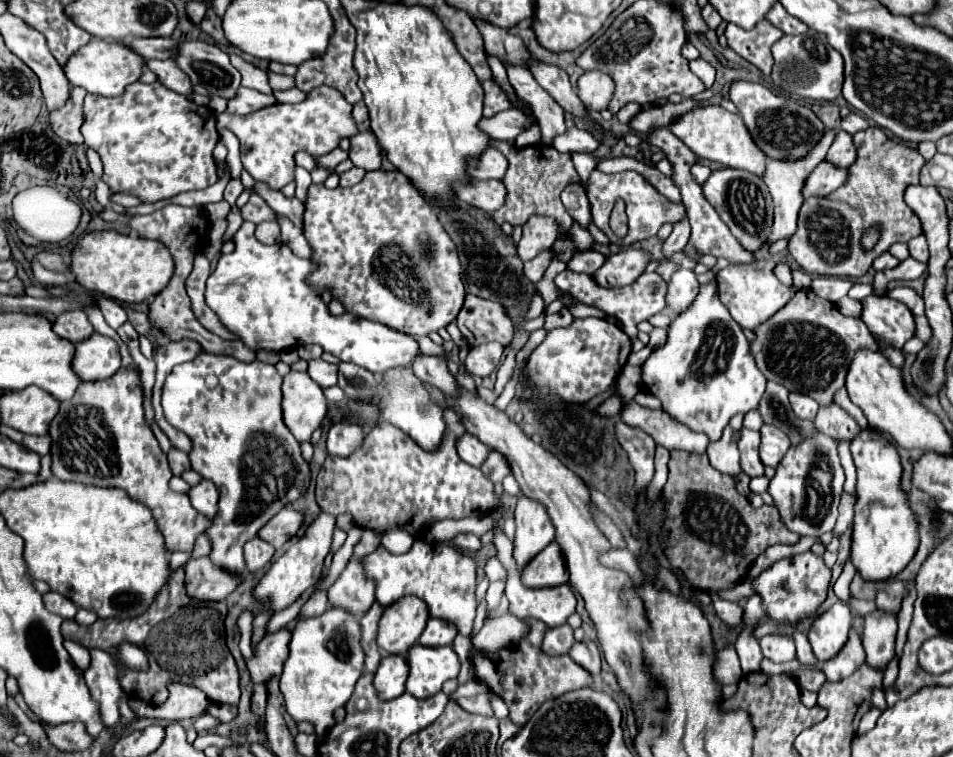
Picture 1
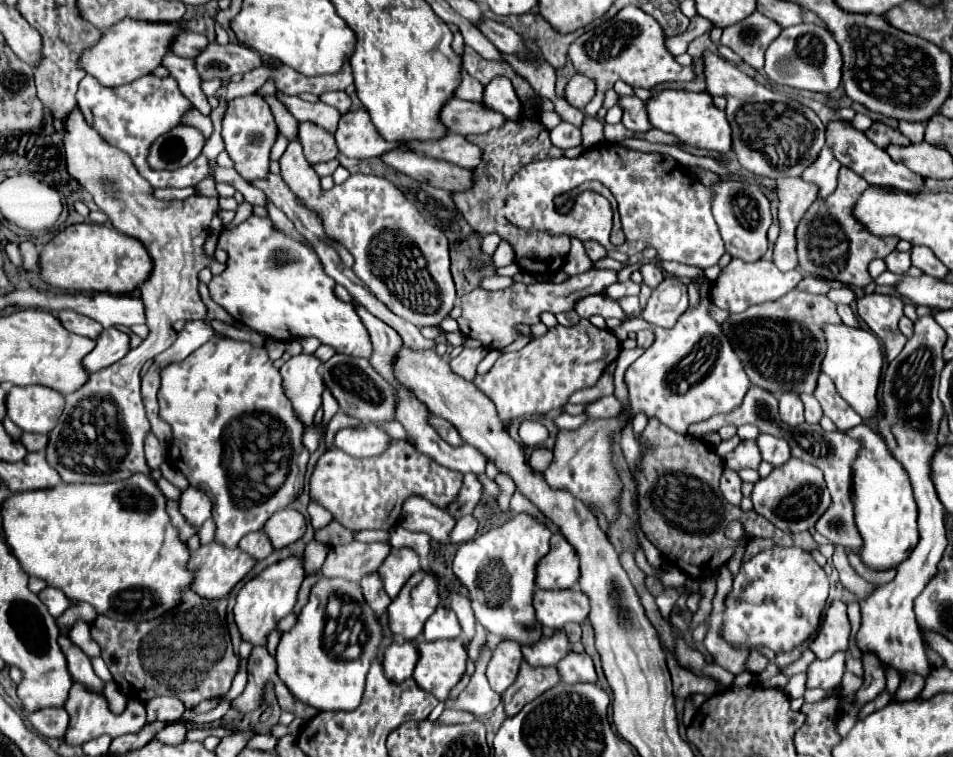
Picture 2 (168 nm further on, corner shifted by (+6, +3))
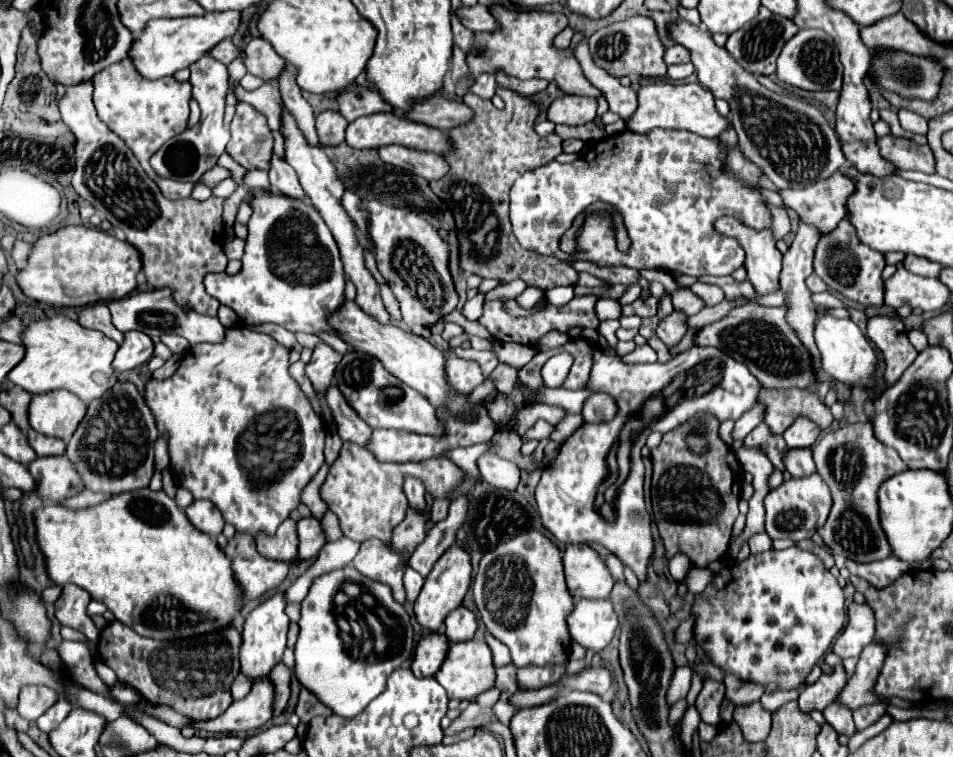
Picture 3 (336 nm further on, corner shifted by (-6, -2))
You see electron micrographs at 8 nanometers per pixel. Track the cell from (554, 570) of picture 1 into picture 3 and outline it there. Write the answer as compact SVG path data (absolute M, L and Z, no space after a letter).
M588 544L566 546L564 572L572 596L608 598L614 588L614 578L606 562Z

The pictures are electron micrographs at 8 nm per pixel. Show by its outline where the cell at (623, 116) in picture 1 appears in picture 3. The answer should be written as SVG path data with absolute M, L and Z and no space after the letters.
M494 4L490 12L496 16L500 24L500 32L474 32L474 48L476 52L466 54L466 64L472 72L472 80L480 74L494 74L502 70L508 76L516 76L520 80L544 78L548 82L556 82L564 94L578 96L600 96L600 92L584 78L578 60L572 50L560 50L554 46L556 34L560 34L568 26L568 16L564 12L548 12L548 10L520 10L510 6Z

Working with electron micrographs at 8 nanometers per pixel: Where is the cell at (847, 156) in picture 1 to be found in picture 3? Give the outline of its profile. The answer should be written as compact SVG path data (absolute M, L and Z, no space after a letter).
M838 170L828 180L820 180L802 190L782 190L784 204L792 208L802 222L818 228L826 236L846 216L844 202L854 192L854 184Z

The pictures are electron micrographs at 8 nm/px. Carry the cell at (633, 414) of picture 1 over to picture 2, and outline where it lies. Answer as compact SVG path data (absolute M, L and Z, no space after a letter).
M602 397L590 405L586 405L586 413L594 419L614 419L614 417L620 417L624 413L624 405L614 397Z

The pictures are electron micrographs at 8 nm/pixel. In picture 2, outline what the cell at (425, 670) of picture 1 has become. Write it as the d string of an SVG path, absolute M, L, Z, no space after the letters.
M438 639L438 641L420 641L418 643L418 663L414 669L414 681L428 693L436 695L438 699L446 699L448 691L460 681L464 669L466 669L466 649L462 645L462 639Z

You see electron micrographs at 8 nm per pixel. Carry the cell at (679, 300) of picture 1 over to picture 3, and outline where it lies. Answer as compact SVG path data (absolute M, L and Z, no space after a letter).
M674 312L670 314L666 320L662 320L658 324L658 330L656 330L656 336L668 346L668 348L674 348L682 336L686 334L686 316L680 314L680 312Z

